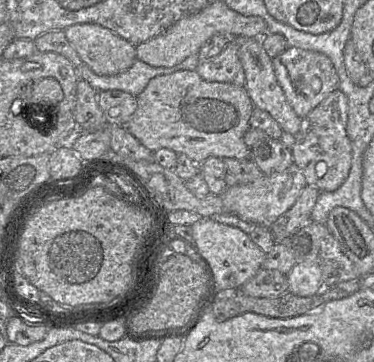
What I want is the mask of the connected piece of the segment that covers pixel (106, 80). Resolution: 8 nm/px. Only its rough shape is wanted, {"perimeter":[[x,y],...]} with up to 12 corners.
{"perimeter":[[195,53],[172,67],[135,59],[115,75],[97,75],[85,64],[76,70],[97,92],[121,90],[137,97],[152,78],[195,70]]}

